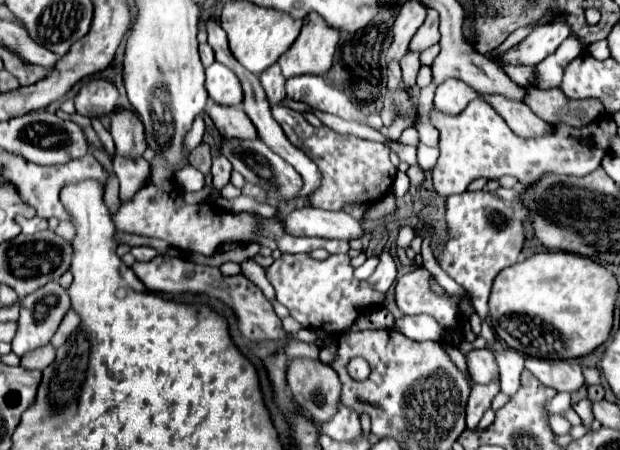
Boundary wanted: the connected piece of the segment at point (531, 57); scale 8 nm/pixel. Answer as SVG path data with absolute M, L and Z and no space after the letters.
M564 19L536 27L522 42L506 51L502 56L502 61L515 66L536 66L538 62L554 54L570 33L570 27Z

